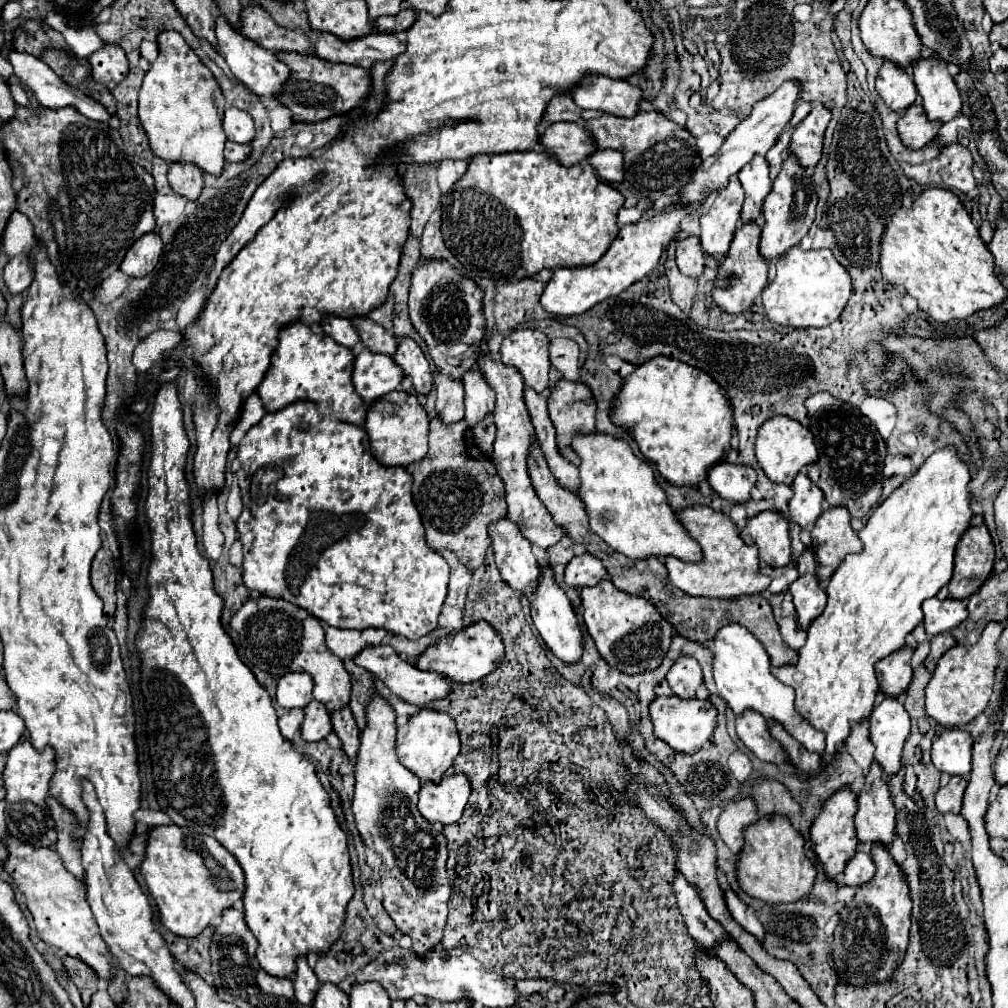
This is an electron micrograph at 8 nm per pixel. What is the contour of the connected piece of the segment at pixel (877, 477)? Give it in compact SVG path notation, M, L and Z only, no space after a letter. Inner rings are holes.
M826 391L814 393L812 397L806 399L806 409L808 409L808 419L810 419L810 431L814 435L816 447L818 447L818 459L806 467L806 475L822 489L824 499L828 501L828 505L842 505L850 511L852 517L862 519L872 507L874 503L880 499L882 493L882 467L884 467L884 457L886 457L886 443L880 437L880 433L876 431L876 427L868 421L868 417L864 417L858 409L854 409L852 405L834 399L832 395L828 395ZM872 437L878 437L878 443L870 443Z

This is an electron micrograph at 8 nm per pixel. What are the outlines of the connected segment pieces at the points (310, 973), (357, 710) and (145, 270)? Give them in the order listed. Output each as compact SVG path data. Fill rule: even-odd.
M298 957L296 959L296 973L294 973L294 993L296 999L304 1005L310 1005L310 999L314 999L314 991L318 991L318 977L314 973L314 969L308 965L306 957Z
M350 657L344 659L344 667L352 675L350 709L352 709L352 715L354 715L356 723L358 723L358 727L362 729L364 723L366 723L364 707L366 707L366 703L370 703L370 695L372 695L372 689L374 689L374 677L366 669L360 669Z
M146 233L134 241L134 245L126 253L124 261L120 263L120 269L130 277L144 277L156 267L160 253L162 253L160 235L158 233Z

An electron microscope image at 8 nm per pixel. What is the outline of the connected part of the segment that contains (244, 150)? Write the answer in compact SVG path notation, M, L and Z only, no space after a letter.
M226 141L226 147L224 147L224 159L226 161L244 161L250 153L250 145L240 145L240 143L232 143L232 141Z

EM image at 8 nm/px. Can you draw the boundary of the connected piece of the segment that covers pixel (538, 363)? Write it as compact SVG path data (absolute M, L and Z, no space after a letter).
M514 329L508 337L504 337L502 347L500 347L500 359L508 365L514 365L522 377L524 383L542 393L548 387L548 369L550 369L550 359L548 359L548 337L538 331L538 329Z

